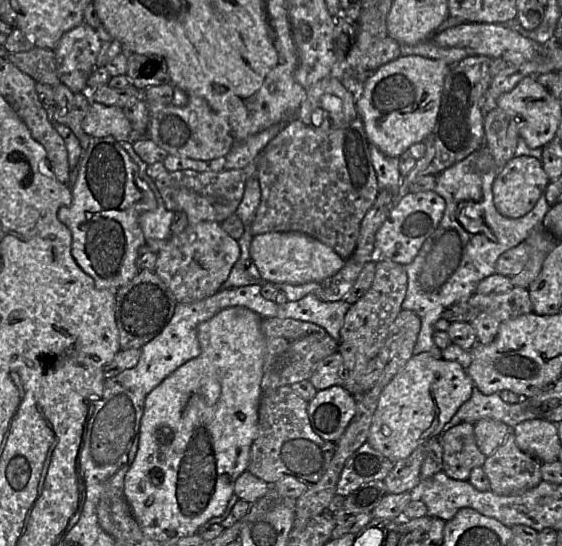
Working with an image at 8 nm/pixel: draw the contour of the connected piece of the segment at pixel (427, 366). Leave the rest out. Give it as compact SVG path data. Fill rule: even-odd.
M428 352L413 355L381 392L367 442L392 463L407 458L418 446L425 445L430 438L440 437L445 424L471 397L473 387L472 378L459 363L443 358L435 359Z

